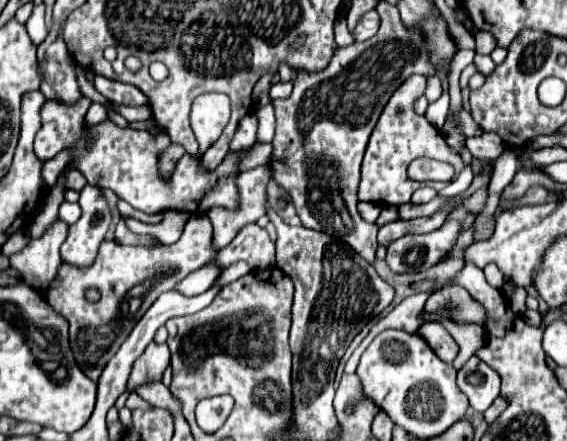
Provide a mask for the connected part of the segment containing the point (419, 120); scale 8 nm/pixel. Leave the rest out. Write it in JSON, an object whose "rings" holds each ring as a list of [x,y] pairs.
{"rings":[[[413,74],[395,90],[395,94],[389,98],[387,106],[383,108],[379,122],[377,122],[377,126],[369,138],[367,150],[365,150],[365,158],[363,158],[363,166],[361,166],[361,182],[359,182],[359,190],[357,190],[359,200],[369,200],[375,204],[393,204],[393,206],[401,206],[401,204],[409,202],[411,194],[419,186],[423,186],[421,182],[413,182],[407,178],[409,162],[419,156],[449,162],[455,168],[457,176],[465,168],[463,158],[447,146],[443,134],[433,124],[429,124],[425,116],[415,114],[413,102],[423,92],[425,92],[425,76]]]}

